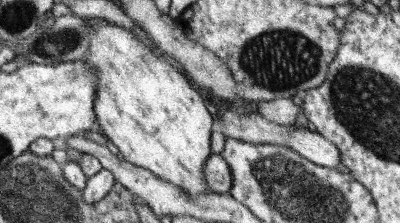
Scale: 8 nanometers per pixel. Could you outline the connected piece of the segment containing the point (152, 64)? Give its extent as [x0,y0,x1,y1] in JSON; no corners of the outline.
[81,18,213,198]

